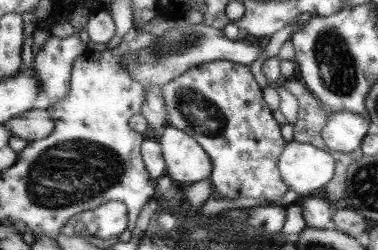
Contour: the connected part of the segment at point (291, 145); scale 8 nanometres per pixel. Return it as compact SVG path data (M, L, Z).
M295 140L284 144L276 166L285 186L301 197L323 189L334 172L327 150Z

